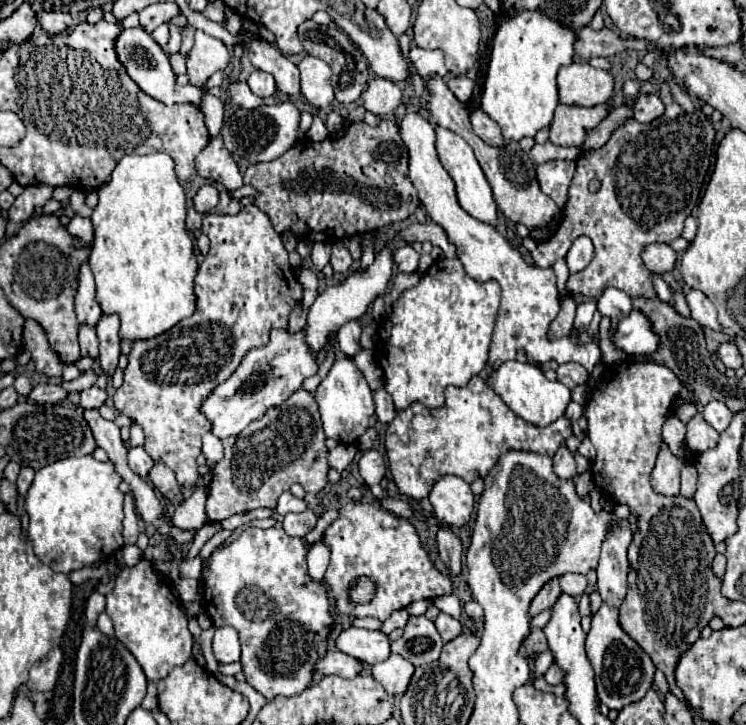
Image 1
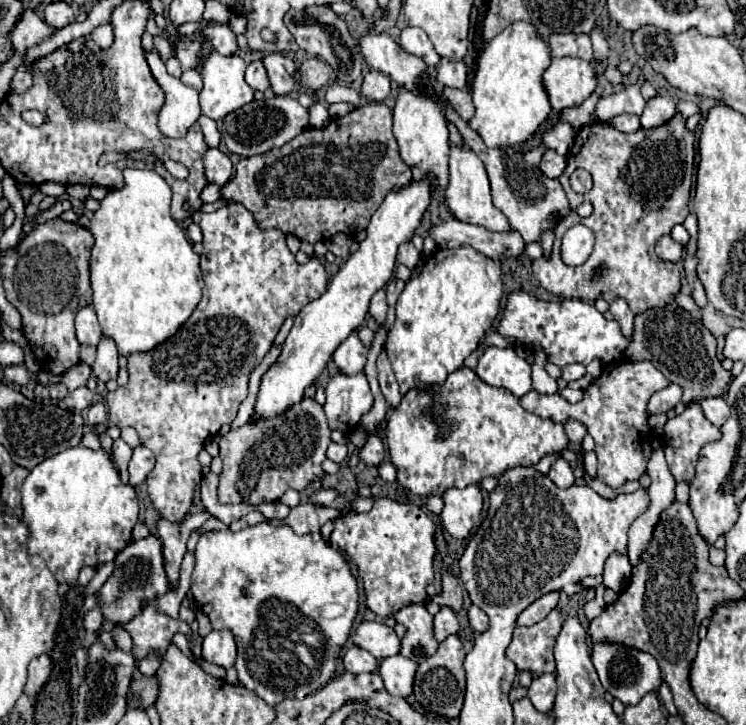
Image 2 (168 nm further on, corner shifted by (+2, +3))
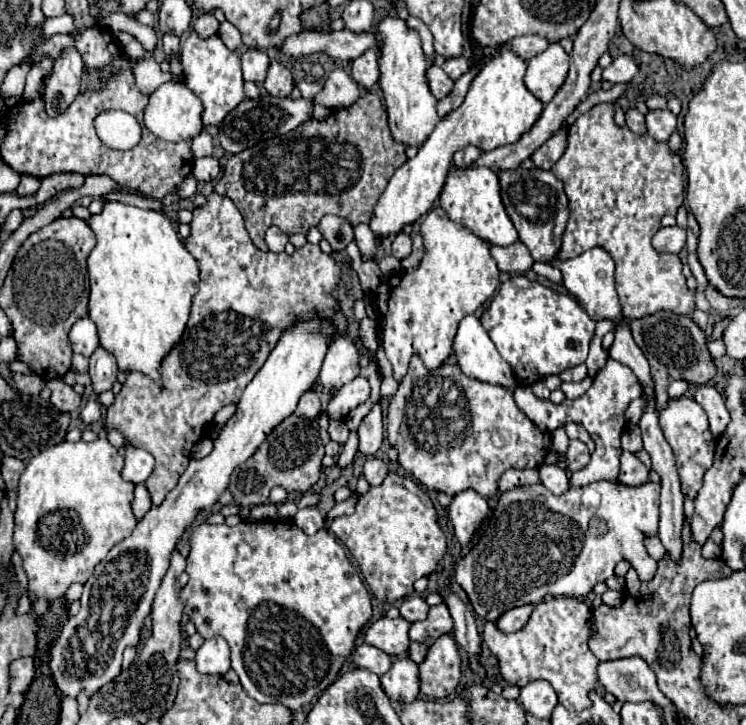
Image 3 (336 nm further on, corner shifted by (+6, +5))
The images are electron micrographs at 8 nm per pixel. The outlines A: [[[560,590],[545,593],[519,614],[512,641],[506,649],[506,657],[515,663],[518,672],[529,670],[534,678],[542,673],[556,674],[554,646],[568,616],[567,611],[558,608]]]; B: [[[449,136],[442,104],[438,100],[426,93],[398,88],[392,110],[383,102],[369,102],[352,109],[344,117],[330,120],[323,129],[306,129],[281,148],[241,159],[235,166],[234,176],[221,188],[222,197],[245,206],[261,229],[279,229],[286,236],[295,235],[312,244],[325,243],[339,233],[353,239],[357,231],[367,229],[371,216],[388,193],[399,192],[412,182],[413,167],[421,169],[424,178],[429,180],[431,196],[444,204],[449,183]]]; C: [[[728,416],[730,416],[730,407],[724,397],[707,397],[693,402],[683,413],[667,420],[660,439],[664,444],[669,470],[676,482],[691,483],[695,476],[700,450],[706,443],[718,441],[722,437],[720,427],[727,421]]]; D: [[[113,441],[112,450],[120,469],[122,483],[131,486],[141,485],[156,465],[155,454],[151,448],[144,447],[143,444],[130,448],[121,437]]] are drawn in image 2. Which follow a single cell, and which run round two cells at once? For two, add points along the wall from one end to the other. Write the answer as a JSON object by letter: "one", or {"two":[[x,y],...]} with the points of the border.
{"A":{"two":[[557,608],[552,608],[533,624],[517,626]]},"B":{"two":[[392,110],[392,134],[396,140],[400,158],[410,168]]},"C":{"two":[[698,401],[702,413],[719,428]]},"D":{"two":[[133,448],[127,463],[128,481],[130,483]]}}

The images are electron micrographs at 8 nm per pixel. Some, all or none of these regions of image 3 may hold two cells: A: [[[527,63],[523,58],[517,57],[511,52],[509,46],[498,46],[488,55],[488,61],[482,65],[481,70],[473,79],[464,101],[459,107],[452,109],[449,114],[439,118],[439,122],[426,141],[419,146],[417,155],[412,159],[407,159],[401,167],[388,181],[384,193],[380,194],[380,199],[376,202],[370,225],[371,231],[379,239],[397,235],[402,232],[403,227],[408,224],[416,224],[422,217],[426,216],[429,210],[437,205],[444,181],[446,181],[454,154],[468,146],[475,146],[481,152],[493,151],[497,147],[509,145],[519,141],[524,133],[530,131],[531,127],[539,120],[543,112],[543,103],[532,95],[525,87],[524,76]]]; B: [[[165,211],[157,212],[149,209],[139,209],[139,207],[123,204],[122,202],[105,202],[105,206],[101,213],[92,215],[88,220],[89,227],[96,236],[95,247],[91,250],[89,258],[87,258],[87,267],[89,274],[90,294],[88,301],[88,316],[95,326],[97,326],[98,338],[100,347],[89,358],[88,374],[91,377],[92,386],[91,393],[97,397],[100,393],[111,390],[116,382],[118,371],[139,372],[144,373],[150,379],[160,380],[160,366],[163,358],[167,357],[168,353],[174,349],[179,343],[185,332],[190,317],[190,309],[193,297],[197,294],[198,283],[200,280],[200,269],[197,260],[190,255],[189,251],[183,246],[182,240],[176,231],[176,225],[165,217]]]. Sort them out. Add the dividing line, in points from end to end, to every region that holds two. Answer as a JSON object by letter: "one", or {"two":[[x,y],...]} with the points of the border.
{"A":"one","B":{"two":[[100,347],[105,348],[114,357],[116,365],[120,369]]}}

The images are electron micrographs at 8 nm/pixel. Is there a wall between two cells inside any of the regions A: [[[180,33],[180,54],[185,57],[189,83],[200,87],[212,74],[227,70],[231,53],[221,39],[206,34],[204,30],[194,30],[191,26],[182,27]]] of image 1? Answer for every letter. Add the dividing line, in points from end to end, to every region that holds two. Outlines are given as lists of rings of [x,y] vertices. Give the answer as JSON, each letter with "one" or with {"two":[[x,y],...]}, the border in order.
{"A":{"two":[[195,30],[193,32],[193,43],[185,53],[185,56]]}}

